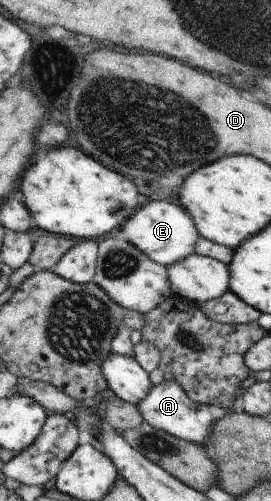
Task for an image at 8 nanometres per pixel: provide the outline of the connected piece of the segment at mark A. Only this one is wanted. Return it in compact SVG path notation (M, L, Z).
M174 379L162 381L154 386L150 390L150 394L138 404L138 410L144 416L144 420L154 428L169 432L178 438L192 441L197 445L206 442L206 438L210 434L210 426L221 414L220 410L211 405L196 404L196 401L192 400L186 390Z

